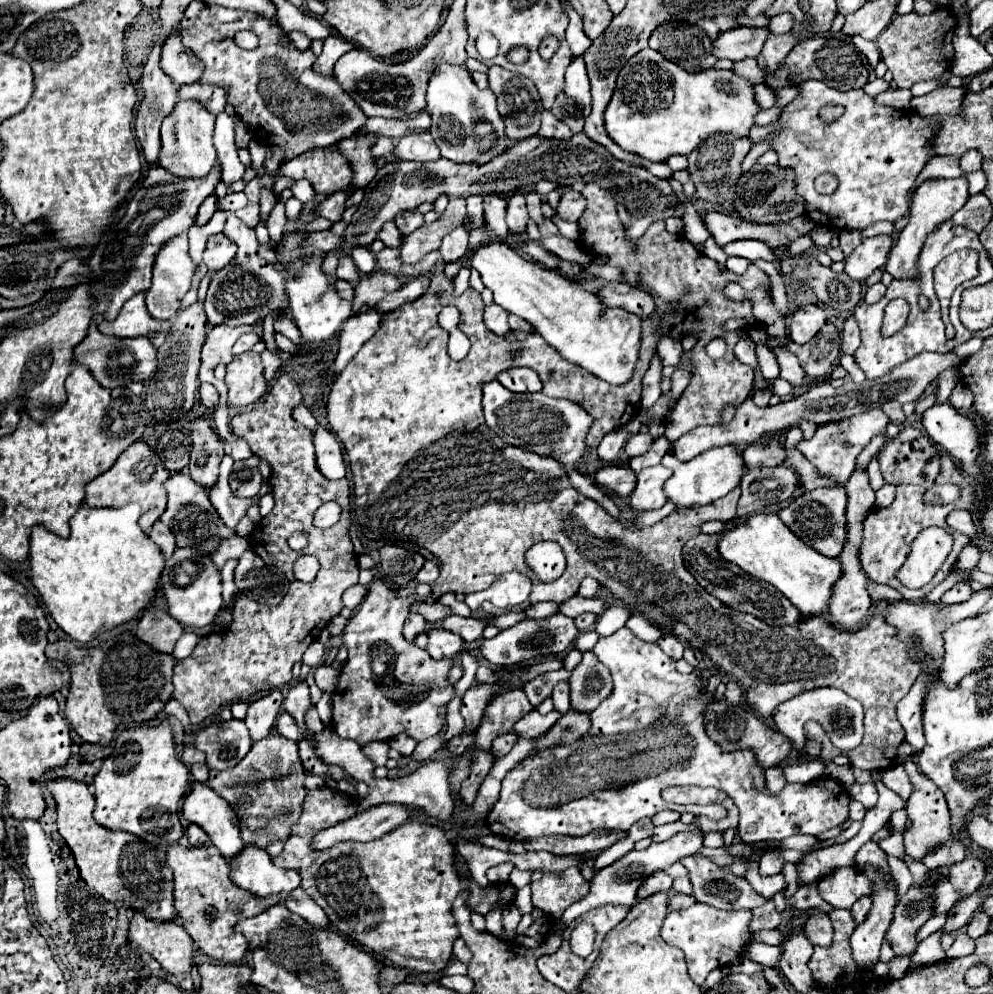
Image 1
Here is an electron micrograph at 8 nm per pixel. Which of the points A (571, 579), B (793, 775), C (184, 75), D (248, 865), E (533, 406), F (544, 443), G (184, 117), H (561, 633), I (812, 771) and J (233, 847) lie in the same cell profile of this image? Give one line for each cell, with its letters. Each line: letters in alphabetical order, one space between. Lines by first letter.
A
B I
C
D
E F
G
H
J

